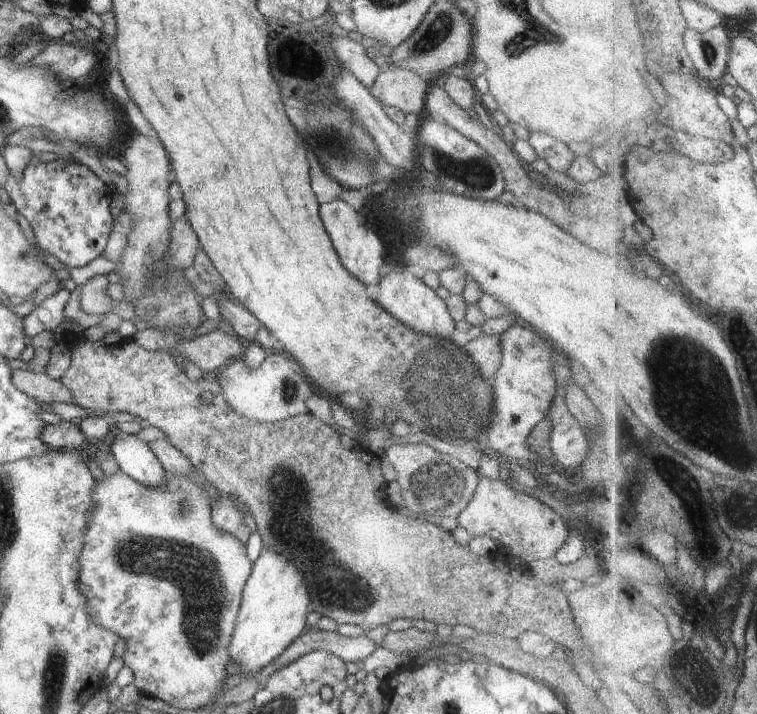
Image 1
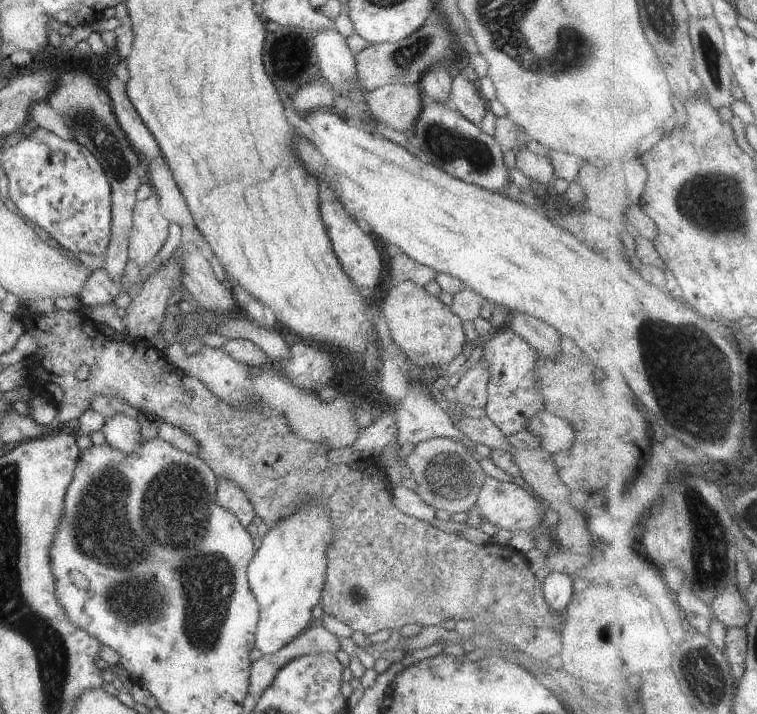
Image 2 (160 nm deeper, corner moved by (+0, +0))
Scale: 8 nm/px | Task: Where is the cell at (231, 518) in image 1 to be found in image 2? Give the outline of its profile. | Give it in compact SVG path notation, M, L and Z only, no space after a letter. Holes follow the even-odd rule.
M219 480L215 495L216 504L234 514L245 529L252 529L254 510L244 492L230 480Z

